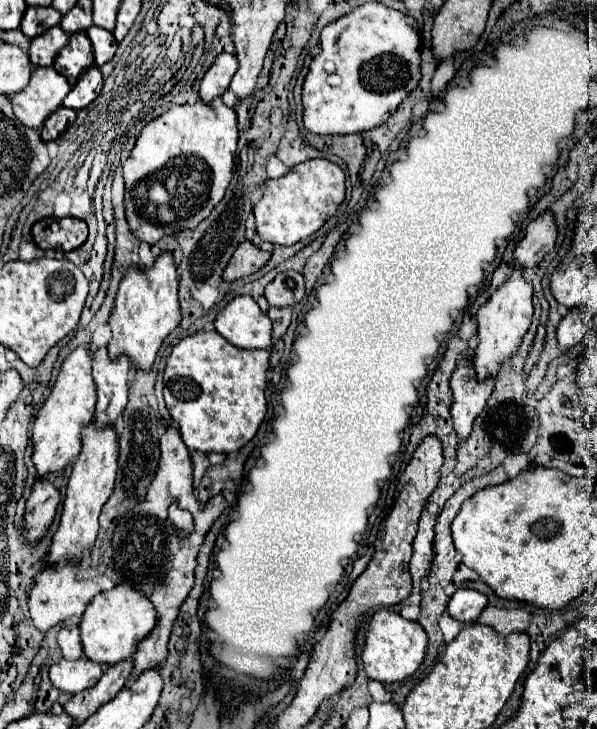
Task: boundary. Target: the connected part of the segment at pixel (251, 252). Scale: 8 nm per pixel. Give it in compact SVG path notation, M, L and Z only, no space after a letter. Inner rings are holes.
M244 241L238 245L238 249L234 251L230 263L224 269L222 279L224 281L234 281L234 279L242 279L248 277L252 273L256 273L260 267L264 267L264 263L270 259L272 253L262 251L258 247L254 247L250 241Z

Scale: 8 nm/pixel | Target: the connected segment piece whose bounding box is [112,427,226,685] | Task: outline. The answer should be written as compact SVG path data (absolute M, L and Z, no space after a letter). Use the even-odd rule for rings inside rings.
M168 427L166 429L166 433L164 433L164 437L160 439L160 463L158 463L158 469L156 469L156 475L154 475L154 479L152 479L152 485L148 487L148 493L134 505L134 509L130 511L130 513L126 513L124 517L122 517L122 521L116 525L116 529L114 529L114 533L112 533L112 547L114 547L114 557L112 557L112 565L114 565L114 569L120 573L120 577L122 577L122 581L124 583L128 583L132 589L136 589L136 591L140 591L142 595L146 595L150 601L152 601L152 605L154 605L154 609L156 609L156 617L158 617L158 621L156 621L156 627L150 631L150 635L144 639L144 641L140 641L140 645L138 645L138 651L136 651L136 655L134 655L134 671L132 671L132 677L128 679L128 685L144 671L144 669L148 669L148 667L152 667L152 665L160 665L164 659L166 659L166 647L168 647L168 637L170 637L170 631L172 631L172 623L174 623L174 619L178 617L178 611L180 611L180 605L184 603L184 599L188 597L188 593L190 593L190 589L192 589L192 583L194 583L194 567L196 567L196 553L198 553L198 549L200 549L200 545L202 545L202 541L204 541L204 535L208 533L208 529L212 527L212 521L216 521L216 517L222 513L226 509L226 499L222 497L222 495L216 495L216 497L212 497L206 505L202 505L196 497L194 497L194 493L192 493L192 463L190 463L190 453L188 453L188 449L186 449L186 445L184 445L184 441L180 441L180 431L176 429L176 427ZM172 503L176 503L176 505L180 505L180 507L184 507L184 509L188 509L190 513L192 513L192 517L190 517L190 513L188 511L182 511L182 509L178 509L176 505L172 505ZM168 513L170 513L170 521L174 523L174 525L180 525L180 533L184 533L184 531L188 531L190 527L192 527L192 519L194 519L194 529L188 533L188 535L180 535L178 531L176 531L176 527L168 521Z

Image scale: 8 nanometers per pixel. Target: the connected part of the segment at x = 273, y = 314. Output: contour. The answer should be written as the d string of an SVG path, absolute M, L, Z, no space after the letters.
M270 307L268 317L270 317L270 321L272 321L272 343L280 341L282 335L286 333L286 329L288 329L288 325L290 325L290 313L292 313L292 309L288 309L288 307L284 307L284 309Z

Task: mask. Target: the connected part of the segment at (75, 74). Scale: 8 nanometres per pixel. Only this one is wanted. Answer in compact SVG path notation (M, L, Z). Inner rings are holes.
M86 31L72 33L68 45L58 53L54 61L54 69L60 75L64 75L70 85L76 85L78 77L92 65L94 65L94 53Z

